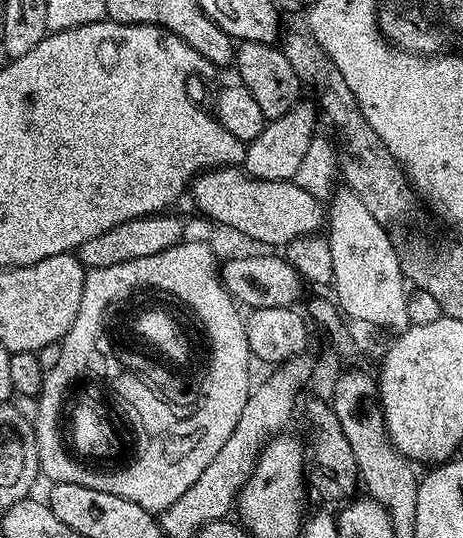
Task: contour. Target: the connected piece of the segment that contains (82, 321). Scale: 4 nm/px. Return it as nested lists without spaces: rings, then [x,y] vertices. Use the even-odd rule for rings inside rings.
[[[183,241],[172,249],[164,249],[164,253],[156,253],[156,257],[140,257],[140,261],[128,261],[108,269],[87,270],[84,297],[80,297],[80,313],[76,313],[72,329],[68,329],[62,338],[56,365],[45,371],[42,388],[36,396],[38,408],[34,415],[32,411],[38,446],[38,470],[45,478],[46,475],[50,478],[51,484],[71,482],[87,486],[88,489],[127,498],[148,511],[160,513],[172,505],[176,497],[192,489],[196,477],[208,469],[208,464],[220,453],[224,441],[232,437],[232,429],[236,429],[236,421],[240,421],[240,412],[252,390],[252,356],[243,312],[236,300],[227,293],[220,278],[219,264],[214,264],[214,251],[208,244],[206,241]],[[145,283],[177,291],[178,295],[182,295],[178,303],[190,306],[194,319],[202,315],[205,324],[201,330],[210,338],[210,368],[206,371],[206,380],[200,383],[200,402],[195,404],[187,414],[191,415],[186,418],[178,417],[177,410],[134,371],[123,370],[121,374],[116,374],[110,381],[111,390],[119,395],[131,411],[138,434],[135,436],[134,458],[121,469],[114,469],[118,471],[106,471],[101,475],[98,471],[89,471],[86,468],[89,466],[83,465],[71,454],[64,442],[63,432],[62,435],[58,432],[58,423],[60,427],[64,400],[76,381],[83,378],[82,370],[90,364],[100,373],[106,365],[104,356],[94,354],[94,346],[100,341],[97,323],[109,312],[106,310],[110,302],[125,291],[133,292],[133,285]]]

